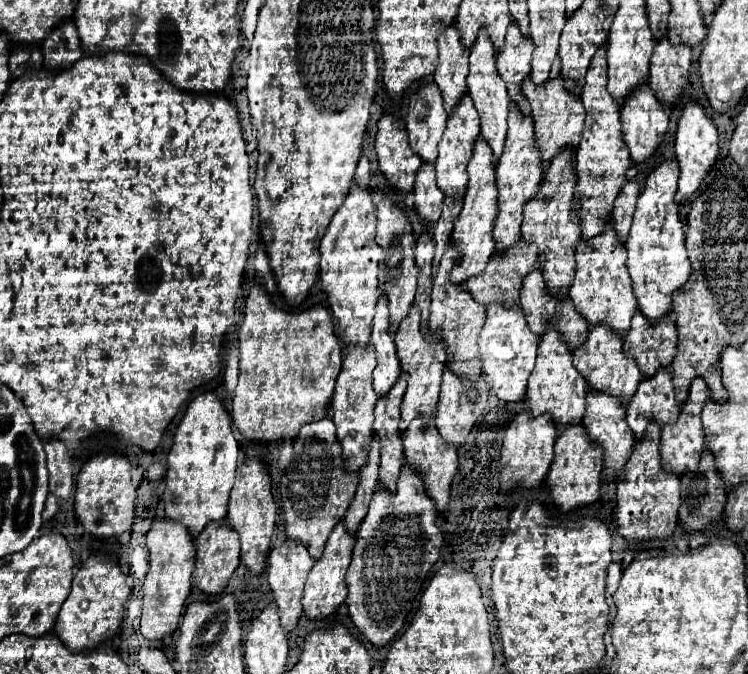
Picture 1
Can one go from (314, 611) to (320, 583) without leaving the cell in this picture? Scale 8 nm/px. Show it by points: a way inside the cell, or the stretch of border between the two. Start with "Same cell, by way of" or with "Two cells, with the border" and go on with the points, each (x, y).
Same cell, by way of (314, 603)

